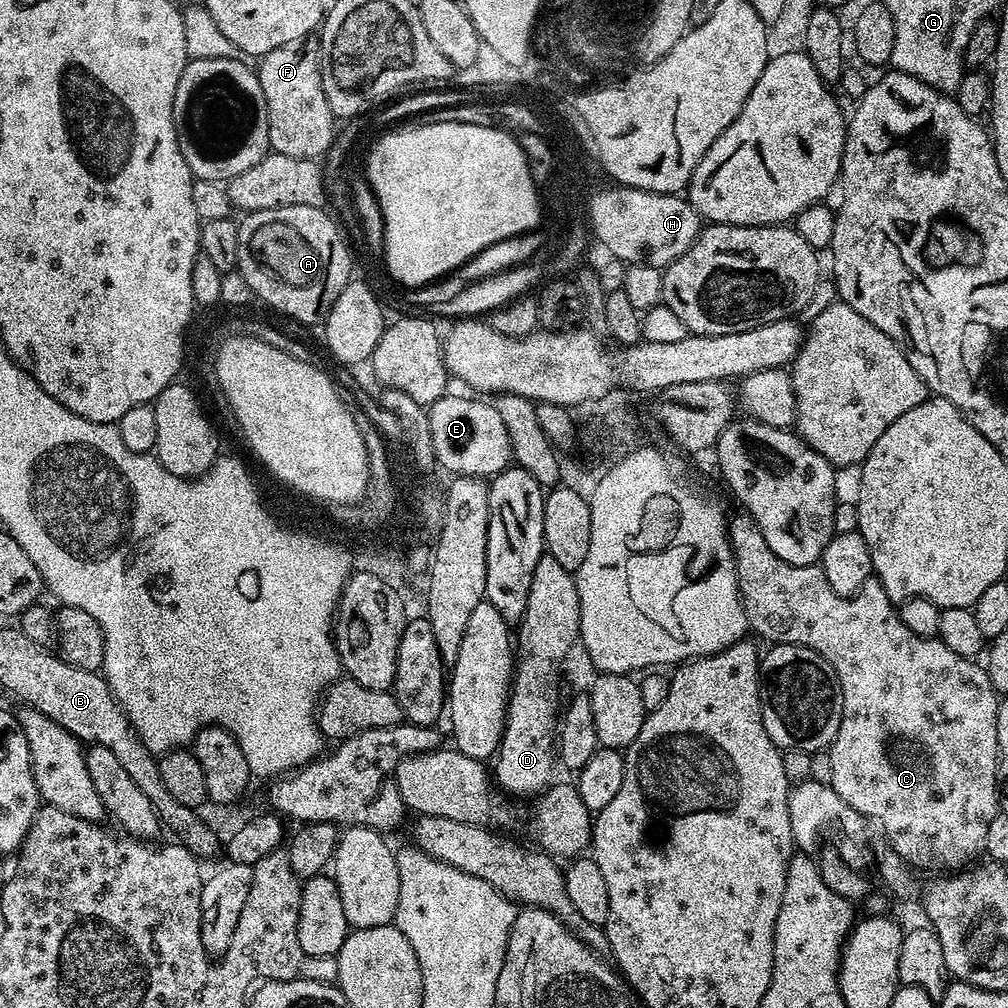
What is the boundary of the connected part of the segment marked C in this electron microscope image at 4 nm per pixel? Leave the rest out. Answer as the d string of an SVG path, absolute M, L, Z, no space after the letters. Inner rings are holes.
M739 514L727 521L728 541L732 547L732 554L736 558L736 577L738 578L738 590L740 601L744 607L744 613L748 619L748 627L754 633L757 632L767 642L777 644L801 644L810 650L814 650L834 670L834 674L840 683L842 690L842 722L838 726L838 734L834 742L827 749L833 760L832 788L846 802L846 806L854 809L865 821L877 824L884 831L887 847L892 848L913 869L925 868L932 874L952 874L957 870L964 870L973 863L976 855L981 855L986 846L986 830L990 822L996 817L998 805L996 805L996 780L998 781L998 761L1000 747L998 746L998 710L1000 700L998 693L990 682L987 671L979 668L976 660L962 658L962 654L954 654L950 646L946 646L939 638L919 636L910 630L902 622L897 605L886 594L886 590L880 585L879 580L873 578L864 583L854 596L839 596L830 590L830 582L826 582L826 574L816 564L806 566L794 566L784 564L770 546L762 538L762 530L753 522L747 514Z

